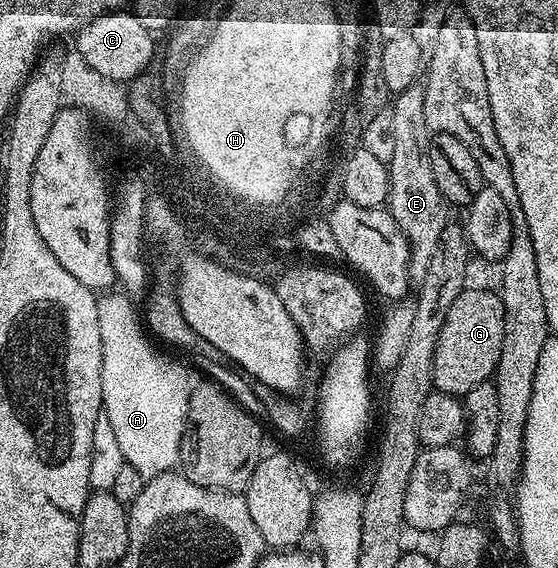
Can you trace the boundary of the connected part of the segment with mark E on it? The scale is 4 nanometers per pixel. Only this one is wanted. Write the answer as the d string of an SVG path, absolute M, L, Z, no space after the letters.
M423 83L395 93L390 104L390 119L394 130L394 158L388 165L388 199L386 210L398 222L408 240L408 275L418 282L430 270L430 258L442 238L444 225L449 223L449 205L444 199L438 182L434 182L434 166L430 162L433 133L426 126L426 109L423 105Z

